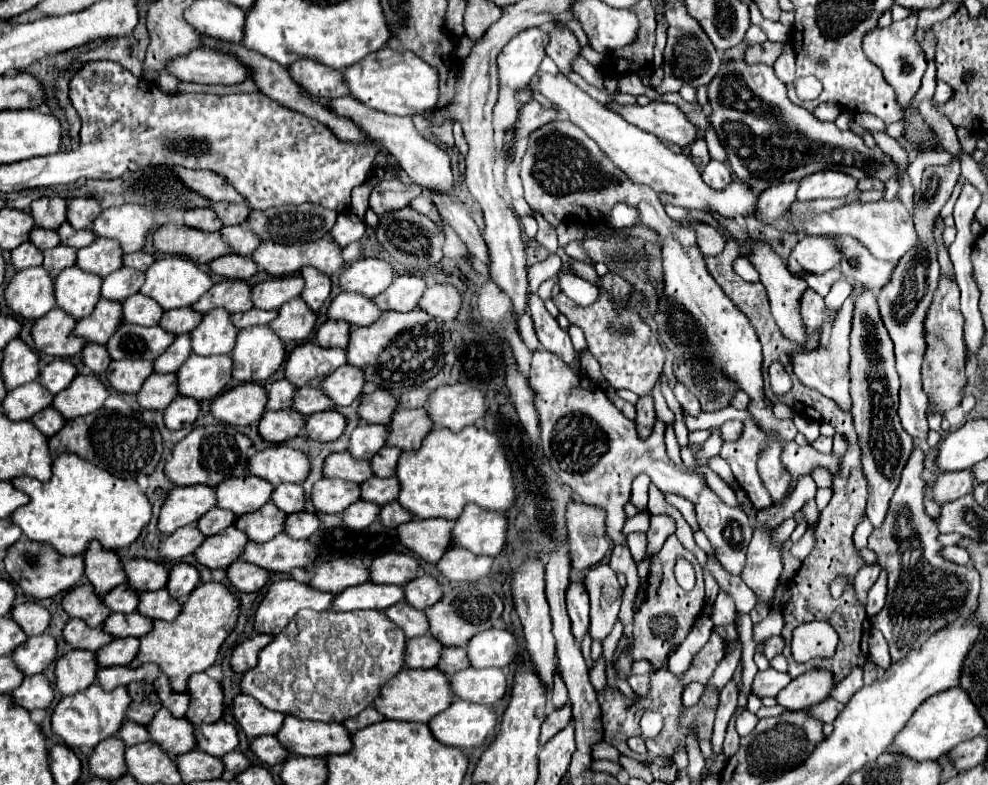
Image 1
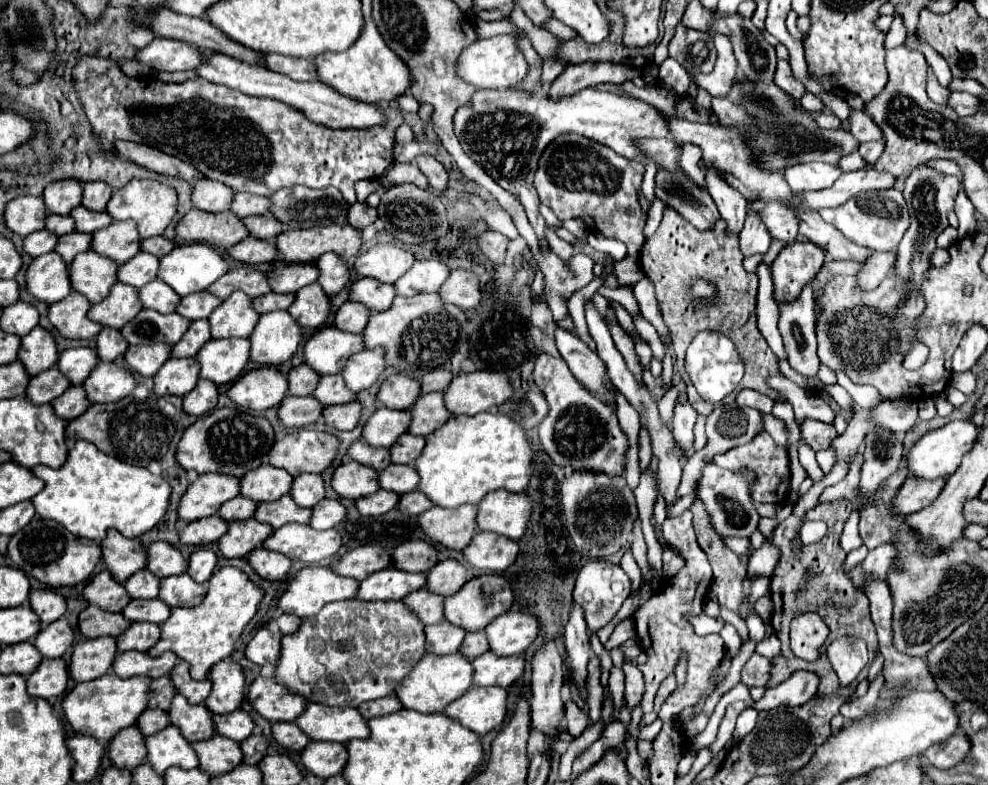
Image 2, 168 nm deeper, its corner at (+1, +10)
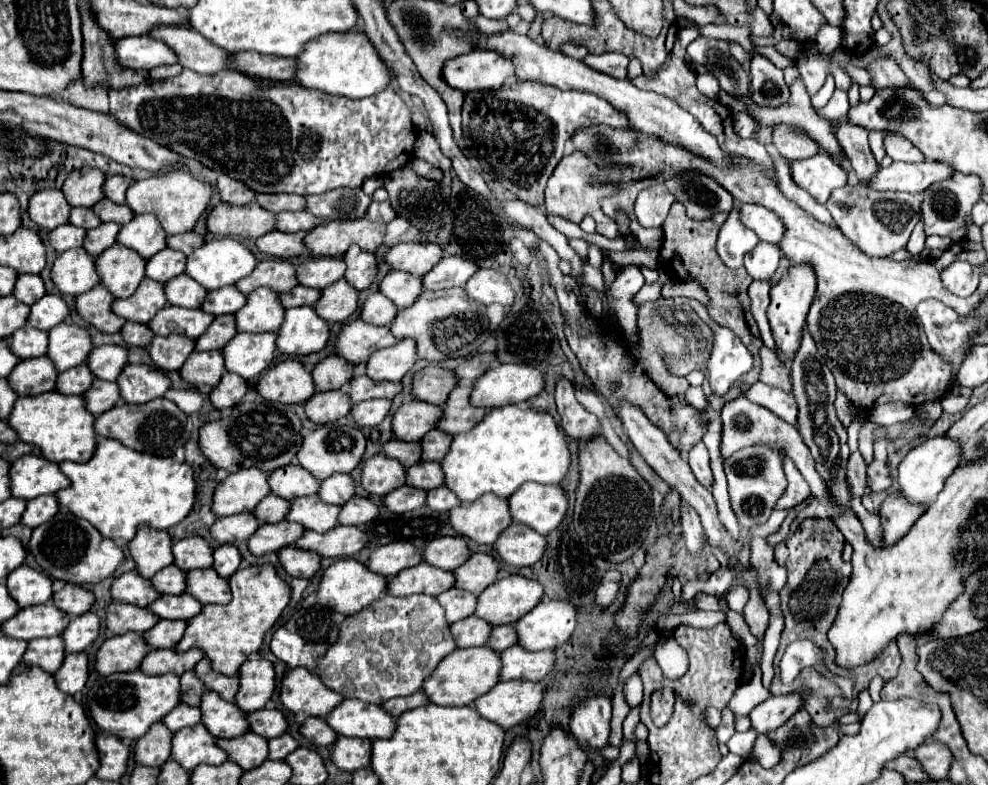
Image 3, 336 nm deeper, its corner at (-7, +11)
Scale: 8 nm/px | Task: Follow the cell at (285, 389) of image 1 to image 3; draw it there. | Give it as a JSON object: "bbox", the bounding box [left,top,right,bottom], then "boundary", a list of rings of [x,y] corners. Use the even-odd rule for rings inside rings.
{"bbox":[313,355,353,391],"boundary":[[[331,355],[327,359],[323,359],[321,363],[317,363],[315,371],[313,371],[313,381],[317,385],[317,391],[333,391],[333,389],[341,389],[345,383],[351,381],[353,377],[353,363],[349,363],[347,359],[339,357],[339,355]]]}

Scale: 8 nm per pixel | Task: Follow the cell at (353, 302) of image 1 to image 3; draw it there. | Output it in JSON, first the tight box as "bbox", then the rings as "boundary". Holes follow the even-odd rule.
{"bbox":[379,271,423,309],"boundary":[[[391,271],[379,285],[379,291],[387,295],[399,309],[413,305],[413,301],[423,293],[421,277],[407,271]]]}

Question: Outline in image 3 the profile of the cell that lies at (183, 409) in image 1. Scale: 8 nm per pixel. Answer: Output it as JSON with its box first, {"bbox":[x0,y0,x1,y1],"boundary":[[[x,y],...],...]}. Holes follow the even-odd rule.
{"bbox":[209,373,249,409],"boundary":[[[223,373],[221,383],[211,391],[209,397],[217,409],[235,407],[241,403],[247,389],[249,389],[249,383],[243,377],[239,377],[237,373]]]}

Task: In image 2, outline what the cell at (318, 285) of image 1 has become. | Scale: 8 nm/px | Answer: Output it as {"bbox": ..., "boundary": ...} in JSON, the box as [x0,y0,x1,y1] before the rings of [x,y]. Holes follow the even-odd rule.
{"bbox":[315,252,349,296],"boundary":[[[327,252],[327,254],[319,256],[315,260],[315,266],[319,270],[317,282],[321,284],[321,288],[323,288],[323,292],[327,296],[337,294],[349,282],[349,270],[347,270],[347,266],[333,252]]]}

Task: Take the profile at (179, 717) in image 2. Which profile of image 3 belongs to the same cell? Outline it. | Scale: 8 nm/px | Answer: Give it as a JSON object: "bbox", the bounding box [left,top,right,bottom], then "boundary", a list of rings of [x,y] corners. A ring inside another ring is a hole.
{"bbox":[199,691,249,737],"boundary":[[[207,691],[199,707],[203,711],[203,725],[215,737],[239,737],[249,731],[247,713],[235,703],[221,699],[215,691]]]}

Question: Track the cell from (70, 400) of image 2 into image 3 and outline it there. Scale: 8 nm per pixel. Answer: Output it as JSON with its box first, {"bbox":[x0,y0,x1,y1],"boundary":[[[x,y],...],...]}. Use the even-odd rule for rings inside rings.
{"bbox":[85,379,121,415],"boundary":[[[97,379],[97,381],[93,381],[89,393],[85,393],[85,399],[87,399],[87,409],[93,415],[101,415],[121,401],[119,385]]]}

